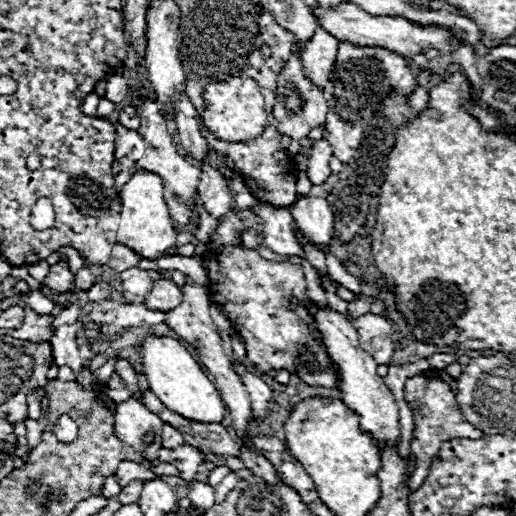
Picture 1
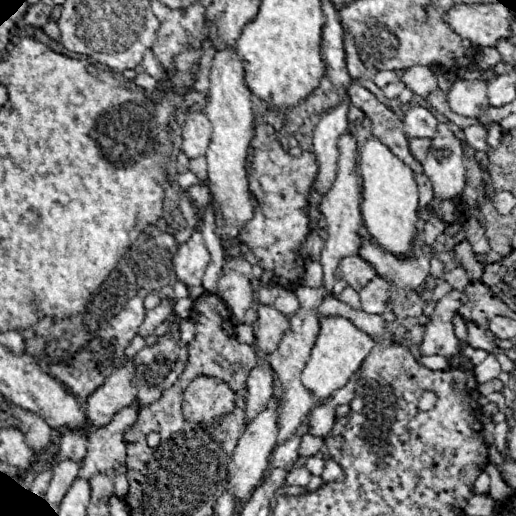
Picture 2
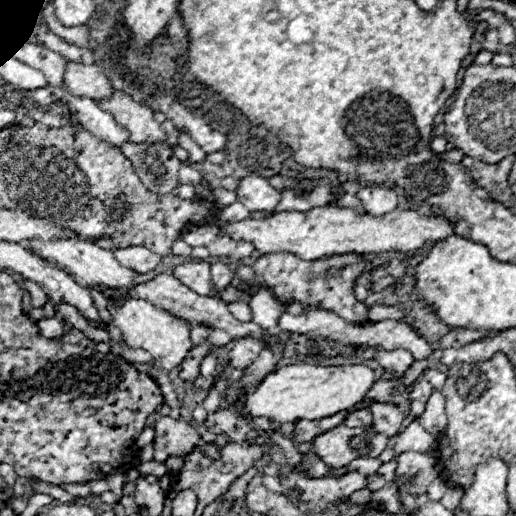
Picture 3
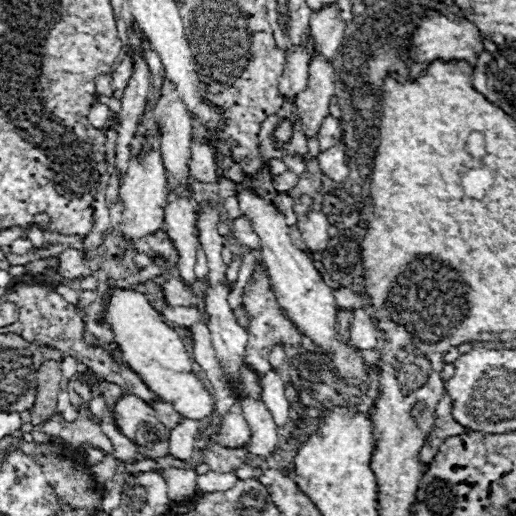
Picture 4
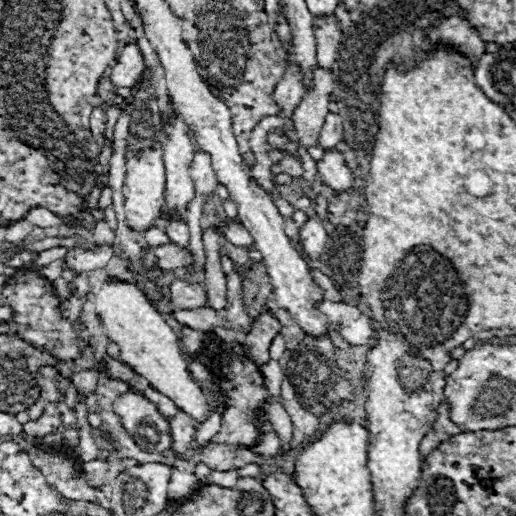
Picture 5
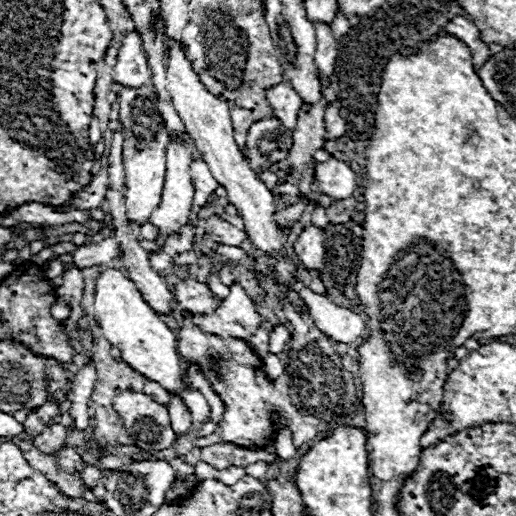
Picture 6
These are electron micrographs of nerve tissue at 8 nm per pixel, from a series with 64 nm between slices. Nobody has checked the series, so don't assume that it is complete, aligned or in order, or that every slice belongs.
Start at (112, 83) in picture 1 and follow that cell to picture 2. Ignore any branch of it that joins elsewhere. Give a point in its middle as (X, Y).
(298, 476)

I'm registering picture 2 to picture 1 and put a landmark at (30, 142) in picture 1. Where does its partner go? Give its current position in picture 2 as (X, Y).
(402, 469)

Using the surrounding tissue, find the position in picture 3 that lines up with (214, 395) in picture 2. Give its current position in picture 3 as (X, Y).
(122, 212)

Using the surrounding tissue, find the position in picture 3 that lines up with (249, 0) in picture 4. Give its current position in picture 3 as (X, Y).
(29, 140)

